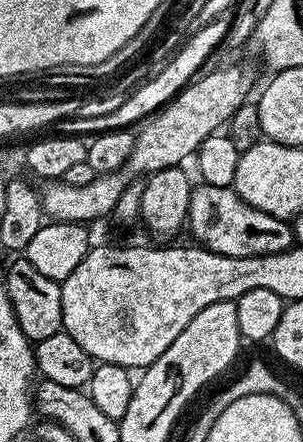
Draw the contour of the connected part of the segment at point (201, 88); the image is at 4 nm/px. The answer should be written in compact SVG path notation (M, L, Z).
M229 65L226 69L206 72L189 82L168 105L156 115L150 116L140 126L141 134L136 134L133 150L123 168L115 173L103 173L94 176L87 187L71 187L63 179L53 179L46 189L40 190L41 207L50 222L71 221L90 223L96 217L108 218L115 203L132 180L145 178L155 171L163 171L180 166L194 156L197 148L212 133L218 132L228 122L229 117L240 105L246 104L249 88L253 85L253 73L249 69L240 69Z

